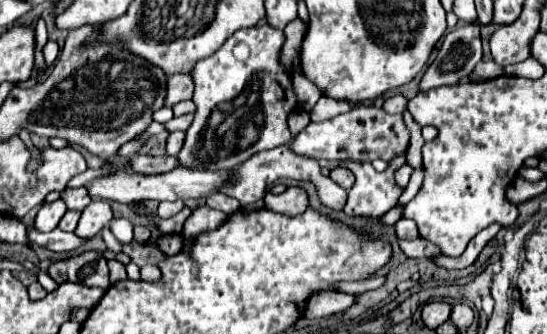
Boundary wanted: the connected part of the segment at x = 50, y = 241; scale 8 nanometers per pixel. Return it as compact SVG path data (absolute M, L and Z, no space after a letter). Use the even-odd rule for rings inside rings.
M35 229L29 231L29 239L37 245L43 245L55 253L65 253L65 251L73 251L77 249L79 245L85 245L87 239L81 239L77 237L75 233L65 233L61 229L55 229L51 233L39 233Z

